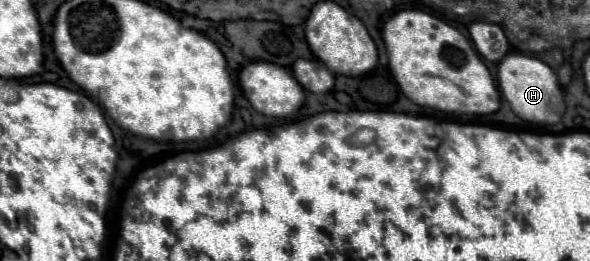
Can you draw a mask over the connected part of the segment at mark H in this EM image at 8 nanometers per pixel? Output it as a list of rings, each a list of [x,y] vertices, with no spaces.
[[[511,52],[505,56],[505,60],[499,62],[497,70],[497,80],[503,98],[511,104],[511,110],[525,122],[547,122],[547,124],[557,124],[565,112],[565,102],[563,102],[563,90],[557,82],[557,76],[553,70],[541,62],[539,58],[525,56],[519,52]]]

